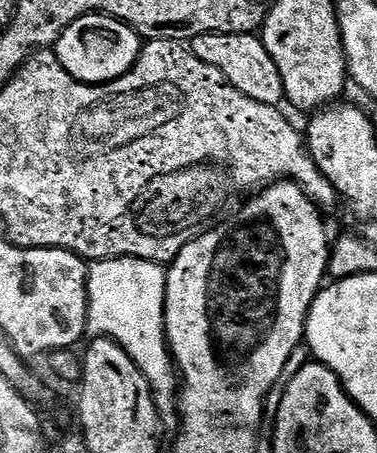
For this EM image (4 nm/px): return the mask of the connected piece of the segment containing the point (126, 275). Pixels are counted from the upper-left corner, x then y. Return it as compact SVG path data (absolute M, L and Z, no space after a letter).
M110 257L108 261L94 261L89 265L88 332L93 337L109 337L117 341L127 355L139 367L139 371L147 379L149 388L157 403L157 411L162 418L176 418L179 413L179 374L173 364L173 355L169 351L169 341L165 338L165 278L167 269L156 261L144 261L138 257Z

